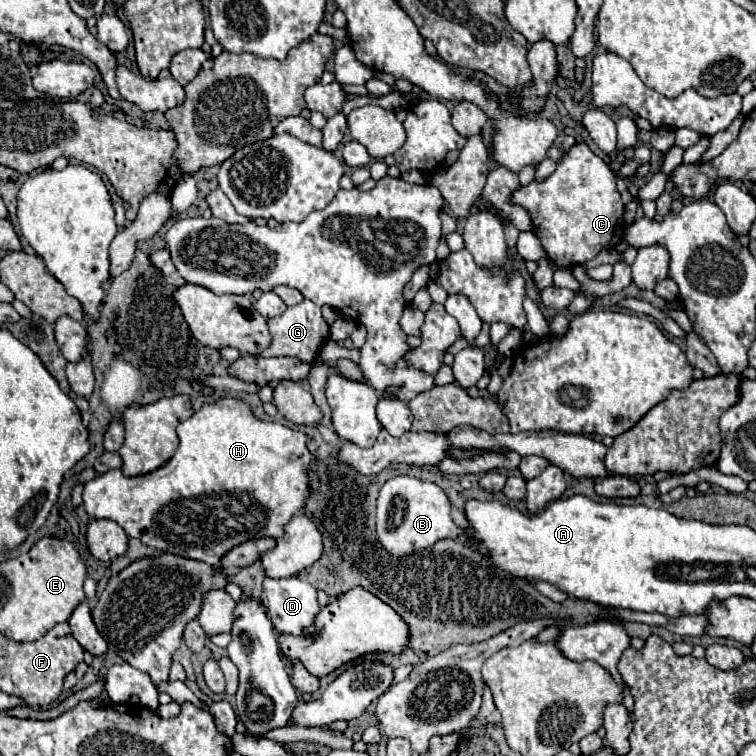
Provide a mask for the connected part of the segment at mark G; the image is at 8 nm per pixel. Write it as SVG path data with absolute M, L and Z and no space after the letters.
M304 300L296 306L286 308L284 314L268 320L268 328L272 334L272 344L260 354L260 356L296 356L300 360L314 360L320 352L320 348L328 342L330 332L328 324L322 318L322 312L312 300Z

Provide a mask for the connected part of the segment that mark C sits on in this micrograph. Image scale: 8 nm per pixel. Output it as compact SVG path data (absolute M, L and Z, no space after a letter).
M584 142L574 144L548 178L516 188L510 194L510 202L530 214L534 234L558 268L584 264L598 256L600 250L612 250L624 240L624 202L616 188L616 176Z

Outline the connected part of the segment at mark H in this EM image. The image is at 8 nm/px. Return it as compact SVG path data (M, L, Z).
M218 398L212 404L204 404L200 410L196 410L196 414L192 414L188 420L180 422L176 432L178 432L178 438L180 438L178 450L160 468L156 468L156 470L152 470L148 474L142 474L142 476L134 476L134 478L132 476L124 476L122 470L108 470L106 474L100 474L94 480L86 482L84 484L84 508L86 508L86 512L92 518L108 518L108 520L118 522L130 538L138 538L144 544L148 544L150 548L156 548L156 550L168 552L168 554L178 554L178 556L184 556L184 558L204 560L208 564L218 564L226 552L230 552L234 546L238 546L242 542L248 542L252 538L264 538L264 536L280 538L280 536L284 536L284 526L290 522L290 518L300 508L306 506L306 500L310 496L308 474L310 474L310 470L314 466L314 454L306 446L310 438L304 432L292 430L292 428L288 428L288 426L284 426L280 422L266 422L266 420L256 418L252 414L250 404L246 404L240 398Z

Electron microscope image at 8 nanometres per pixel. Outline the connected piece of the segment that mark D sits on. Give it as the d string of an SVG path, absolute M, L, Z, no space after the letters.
M296 576L278 580L266 578L264 596L272 624L280 634L314 636L312 632L306 632L310 626L314 626L320 612L314 586Z

